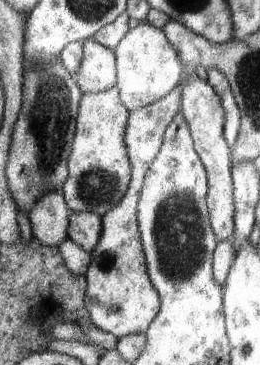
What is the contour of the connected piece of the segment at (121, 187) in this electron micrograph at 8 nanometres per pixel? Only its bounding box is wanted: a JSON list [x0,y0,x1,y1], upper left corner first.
[61,87,132,216]

